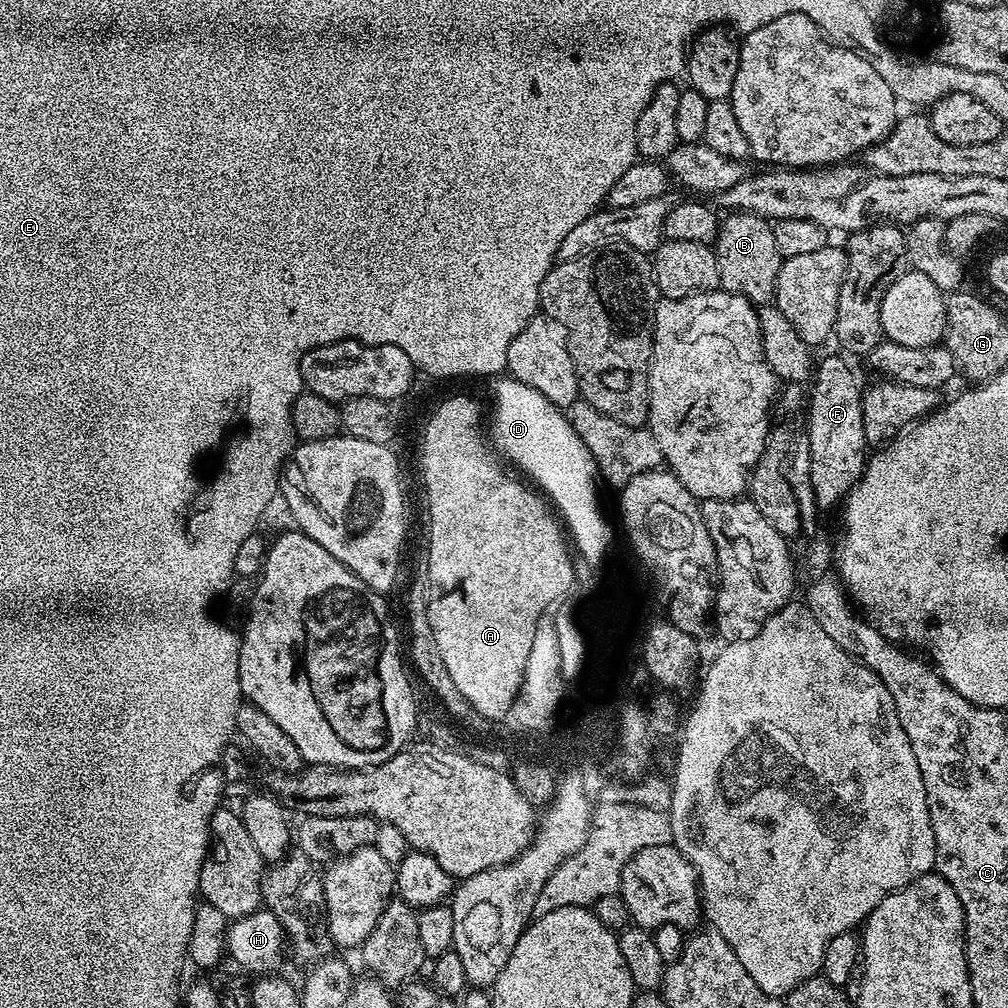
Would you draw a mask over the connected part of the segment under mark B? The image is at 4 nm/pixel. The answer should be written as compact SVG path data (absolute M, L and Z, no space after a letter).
M737 211L721 223L714 241L714 251L720 271L720 288L733 296L744 296L753 305L764 306L776 292L776 279L780 276L782 257L778 242L774 242L772 224L765 217Z

